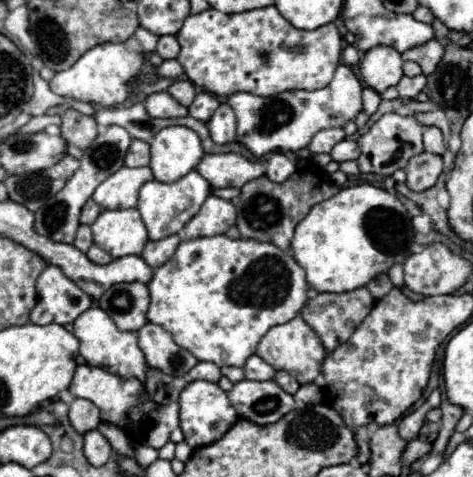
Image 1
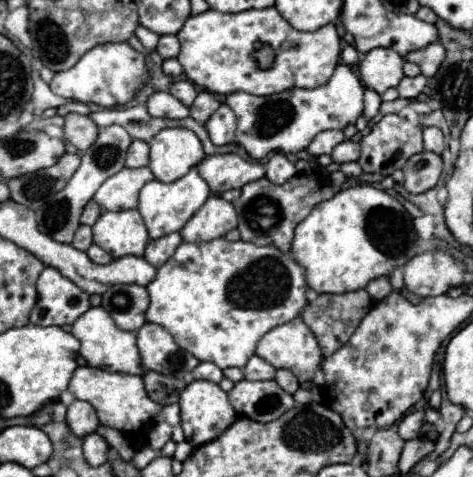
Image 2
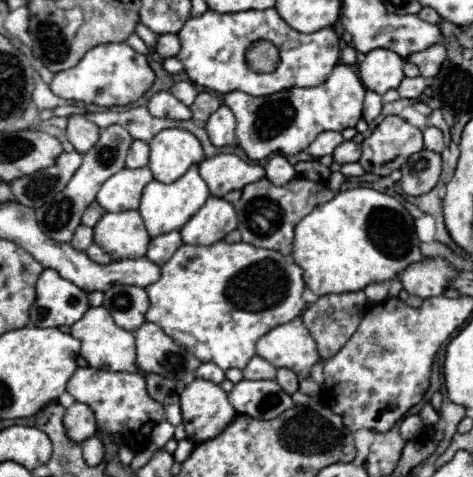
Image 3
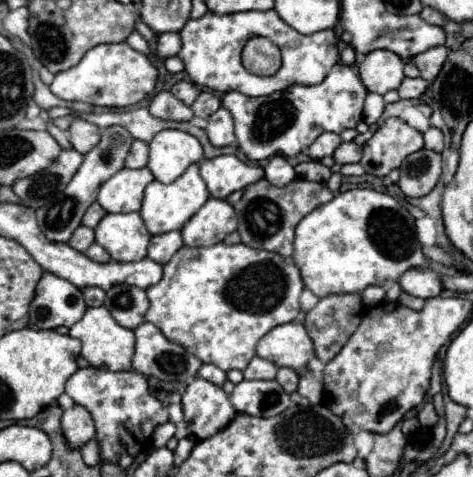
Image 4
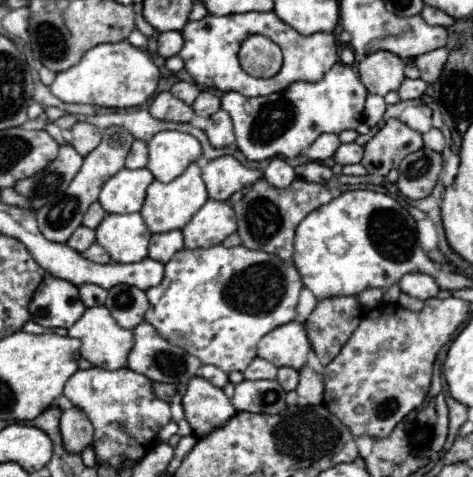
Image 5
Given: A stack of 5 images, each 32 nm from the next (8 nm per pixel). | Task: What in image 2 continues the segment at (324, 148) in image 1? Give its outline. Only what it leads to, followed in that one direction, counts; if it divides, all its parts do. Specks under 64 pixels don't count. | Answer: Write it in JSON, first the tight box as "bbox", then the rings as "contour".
{"bbox":[308,130,344,156],"contour":[[[324,130],[320,132],[308,146],[308,152],[312,156],[320,156],[320,154],[330,154],[332,148],[340,142],[344,142],[344,132],[342,130]]]}

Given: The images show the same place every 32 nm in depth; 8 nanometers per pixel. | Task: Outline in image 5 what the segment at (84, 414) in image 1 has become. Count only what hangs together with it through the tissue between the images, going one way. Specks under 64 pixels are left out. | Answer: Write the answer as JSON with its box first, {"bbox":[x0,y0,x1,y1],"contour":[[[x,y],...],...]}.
{"bbox":[60,408,94,452],"contour":[[[80,408],[64,410],[60,418],[60,432],[64,436],[64,446],[68,448],[68,452],[82,452],[94,436],[92,422]]]}

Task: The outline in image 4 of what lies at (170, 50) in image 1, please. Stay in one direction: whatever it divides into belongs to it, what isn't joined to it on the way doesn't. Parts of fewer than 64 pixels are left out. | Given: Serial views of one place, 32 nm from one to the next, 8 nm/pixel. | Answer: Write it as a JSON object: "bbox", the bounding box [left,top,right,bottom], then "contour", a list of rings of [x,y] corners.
{"bbox":[156,32,182,58],"contour":[[[166,32],[166,34],[160,34],[158,36],[158,48],[156,48],[156,54],[160,58],[170,58],[170,56],[176,56],[182,48],[182,40],[176,32]]]}

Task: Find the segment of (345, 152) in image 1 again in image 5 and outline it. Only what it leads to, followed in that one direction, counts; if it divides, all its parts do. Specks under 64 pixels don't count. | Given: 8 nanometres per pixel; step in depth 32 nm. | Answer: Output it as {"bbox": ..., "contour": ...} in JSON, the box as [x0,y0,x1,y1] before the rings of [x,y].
{"bbox":[334,144,364,166],"contour":[[[340,144],[340,148],[334,152],[334,160],[342,166],[346,164],[356,164],[362,160],[362,154],[364,154],[364,148],[358,146],[358,144]]]}

